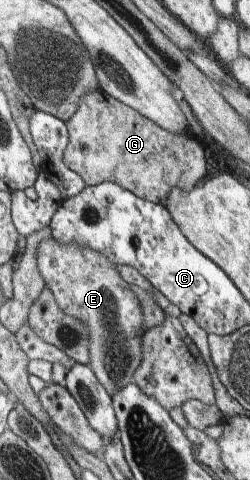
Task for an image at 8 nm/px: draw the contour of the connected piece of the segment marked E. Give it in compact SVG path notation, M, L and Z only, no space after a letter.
M51 236L43 242L37 244L37 268L39 274L45 280L45 286L51 290L53 298L57 306L81 320L87 328L89 328L89 368L95 374L95 378L99 380L99 384L107 390L109 396L117 394L119 390L123 390L125 386L133 383L133 374L139 368L141 360L143 360L143 337L146 331L143 330L143 312L141 312L141 302L137 298L137 294L129 288L131 284L125 282L121 278L121 272L117 264L113 264L109 258L105 258L99 252L93 252L87 246L81 244L59 244L57 240Z

